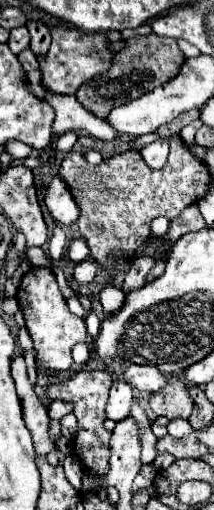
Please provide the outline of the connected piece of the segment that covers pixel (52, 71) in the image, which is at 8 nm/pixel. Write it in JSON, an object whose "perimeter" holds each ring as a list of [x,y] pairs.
{"perimeter":[[[55,26],[51,28],[51,36],[53,36],[51,48],[47,56],[39,62],[43,70],[43,86],[47,90],[57,92],[57,94],[75,94],[83,82],[111,68],[113,50],[105,34],[87,34],[77,28],[69,28],[69,26],[65,28]]]}

